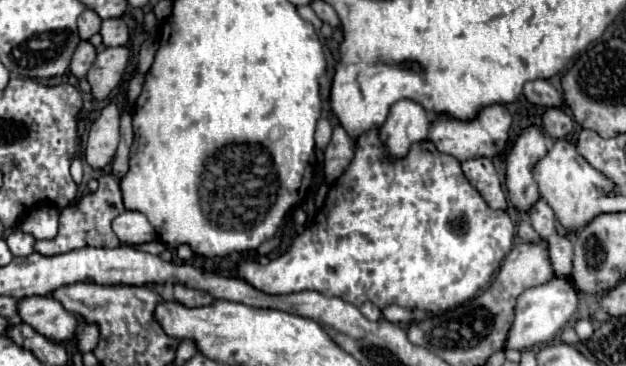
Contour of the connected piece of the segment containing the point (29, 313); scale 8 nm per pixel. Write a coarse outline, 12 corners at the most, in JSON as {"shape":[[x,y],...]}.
{"shape":[[50,296],[22,298],[18,314],[56,342],[74,338],[78,320]]}

